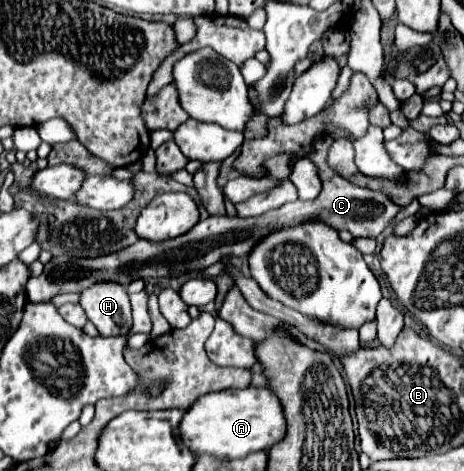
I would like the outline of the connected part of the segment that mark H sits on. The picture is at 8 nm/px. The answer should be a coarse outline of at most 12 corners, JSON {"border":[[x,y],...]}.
{"border":[[101,281],[79,293],[103,337],[125,335],[131,303],[123,285]]}

